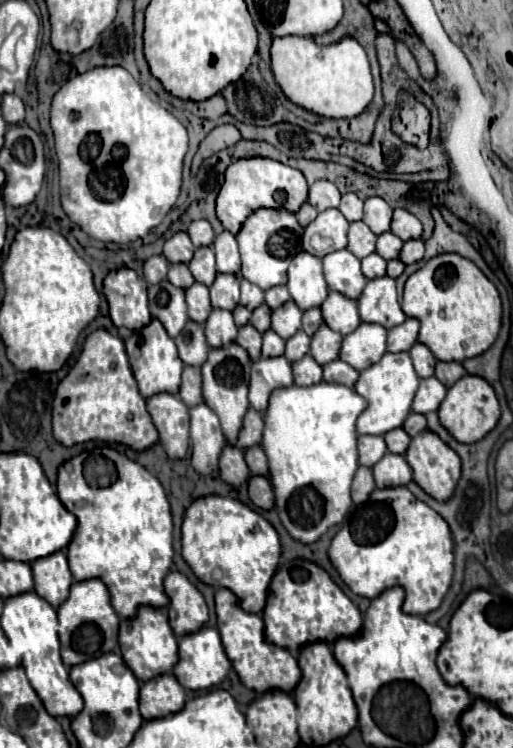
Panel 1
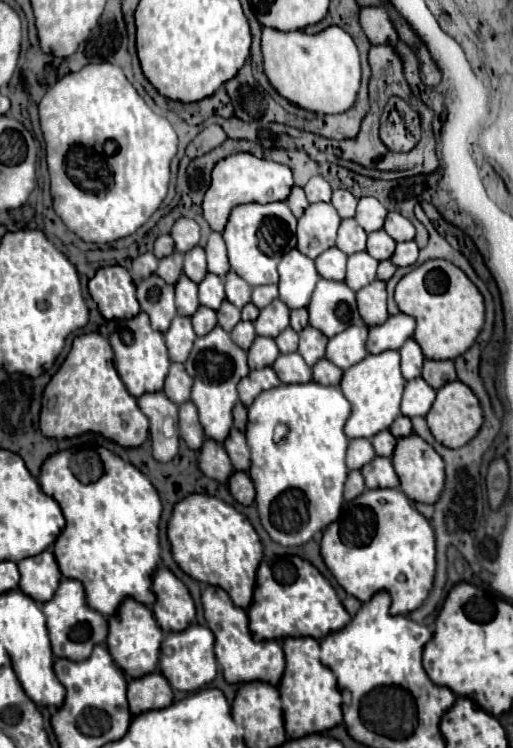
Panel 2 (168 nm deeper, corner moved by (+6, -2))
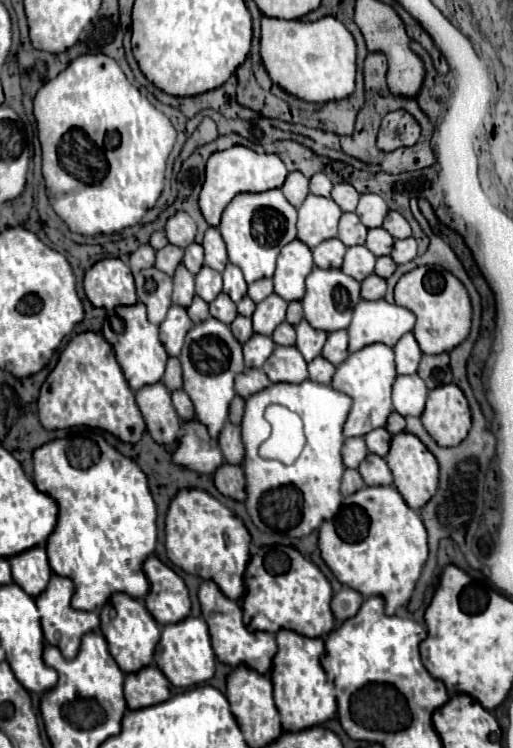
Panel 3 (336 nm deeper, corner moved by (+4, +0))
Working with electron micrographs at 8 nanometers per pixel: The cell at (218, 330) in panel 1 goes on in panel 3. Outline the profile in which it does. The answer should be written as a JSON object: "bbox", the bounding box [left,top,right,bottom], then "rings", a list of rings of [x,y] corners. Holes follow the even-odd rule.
{"bbox":[187,297,209,325],"rings":[[[195,297],[195,299],[193,299],[193,303],[189,305],[187,313],[189,313],[191,321],[197,325],[199,321],[205,321],[205,319],[209,317],[209,305],[207,305],[201,297]]]}

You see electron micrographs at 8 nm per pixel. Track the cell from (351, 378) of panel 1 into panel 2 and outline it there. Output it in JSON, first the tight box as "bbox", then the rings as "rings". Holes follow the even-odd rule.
{"bbox":[313,359,343,385],"rings":[[[321,359],[317,365],[313,365],[313,381],[321,385],[339,385],[343,371],[329,363],[327,359]]]}

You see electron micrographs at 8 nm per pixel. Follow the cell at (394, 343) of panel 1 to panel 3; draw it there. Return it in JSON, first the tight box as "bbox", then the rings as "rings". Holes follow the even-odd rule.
{"bbox":[347,299,415,353],"rings":[[[385,299],[359,301],[353,313],[353,321],[347,329],[349,351],[355,353],[373,343],[385,343],[395,347],[395,343],[415,327],[415,315],[399,305],[391,305]]]}

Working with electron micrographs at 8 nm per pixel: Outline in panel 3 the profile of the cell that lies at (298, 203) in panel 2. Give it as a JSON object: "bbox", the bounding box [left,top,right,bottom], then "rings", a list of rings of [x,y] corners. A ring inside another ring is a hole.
{"bbox":[281,171,309,207],"rings":[[[299,171],[289,173],[289,177],[287,177],[285,185],[281,187],[281,191],[293,207],[299,207],[305,201],[305,197],[309,195],[309,179],[303,177]]]}

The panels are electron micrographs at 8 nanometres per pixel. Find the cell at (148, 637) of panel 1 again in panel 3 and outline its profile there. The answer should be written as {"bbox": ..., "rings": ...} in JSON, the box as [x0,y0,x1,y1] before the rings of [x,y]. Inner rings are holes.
{"bbox":[101,593,161,673],"rings":[[[115,593],[101,609],[101,631],[109,643],[109,653],[117,661],[119,669],[123,669],[123,673],[137,673],[139,669],[153,663],[153,651],[159,643],[161,629],[141,601],[129,597],[127,593]]]}

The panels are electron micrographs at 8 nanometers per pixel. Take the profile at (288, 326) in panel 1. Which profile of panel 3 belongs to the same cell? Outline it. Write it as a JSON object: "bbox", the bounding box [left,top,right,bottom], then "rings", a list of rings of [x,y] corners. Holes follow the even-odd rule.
{"bbox":[253,295,287,335],"rings":[[[269,295],[265,301],[261,301],[253,313],[253,331],[259,335],[271,335],[277,325],[285,321],[287,315],[287,301],[283,301],[279,295]]]}

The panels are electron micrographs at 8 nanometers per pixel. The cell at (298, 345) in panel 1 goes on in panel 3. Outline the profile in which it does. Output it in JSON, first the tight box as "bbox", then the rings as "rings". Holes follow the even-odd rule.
{"bbox":[271,323,295,345],"rings":[[[281,323],[281,325],[273,331],[271,339],[273,339],[277,345],[295,345],[295,327],[289,325],[289,323]]]}

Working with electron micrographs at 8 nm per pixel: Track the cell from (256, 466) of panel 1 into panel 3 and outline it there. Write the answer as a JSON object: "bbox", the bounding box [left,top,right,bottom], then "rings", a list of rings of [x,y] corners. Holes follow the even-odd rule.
{"bbox":[219,423,245,465],"rings":[[[227,423],[219,435],[219,447],[223,451],[223,457],[231,465],[241,465],[245,457],[245,445],[241,439],[241,427]]]}

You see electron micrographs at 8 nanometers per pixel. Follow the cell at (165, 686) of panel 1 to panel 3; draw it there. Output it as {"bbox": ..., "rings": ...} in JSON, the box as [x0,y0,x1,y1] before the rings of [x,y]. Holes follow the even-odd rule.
{"bbox":[125,665,169,711],"rings":[[[151,665],[147,669],[141,669],[139,673],[125,675],[125,699],[131,711],[143,709],[147,705],[157,705],[159,701],[167,701],[169,697],[169,681],[167,677],[163,677],[159,667]]]}

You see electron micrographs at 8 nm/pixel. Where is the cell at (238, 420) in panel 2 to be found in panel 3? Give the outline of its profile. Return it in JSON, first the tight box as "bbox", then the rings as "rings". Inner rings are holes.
{"bbox":[229,397,245,425],"rings":[[[235,397],[229,405],[229,421],[233,425],[239,425],[243,419],[243,409],[245,409],[245,401],[241,397]]]}

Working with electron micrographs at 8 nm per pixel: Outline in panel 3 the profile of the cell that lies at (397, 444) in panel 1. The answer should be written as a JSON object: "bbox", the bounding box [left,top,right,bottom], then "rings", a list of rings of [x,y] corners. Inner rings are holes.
{"bbox":[365,429,391,457],"rings":[[[373,429],[371,433],[365,435],[365,443],[371,453],[385,457],[391,447],[391,433],[387,433],[387,429]]]}

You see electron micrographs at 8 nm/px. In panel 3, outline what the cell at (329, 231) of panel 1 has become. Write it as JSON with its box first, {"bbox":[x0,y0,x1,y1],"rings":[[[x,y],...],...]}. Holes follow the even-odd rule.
{"bbox":[297,195,341,249],"rings":[[[309,195],[299,207],[297,237],[309,249],[315,249],[321,241],[337,237],[337,223],[341,209],[333,199]]]}

